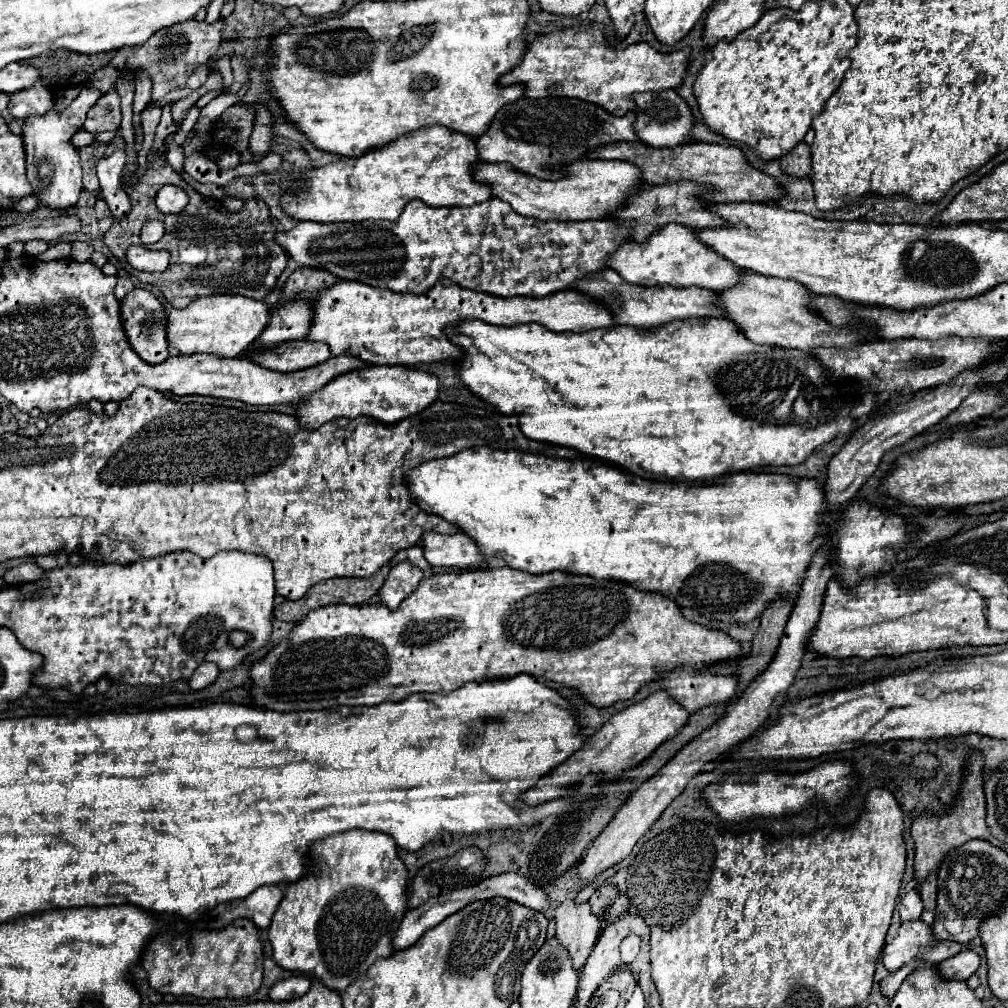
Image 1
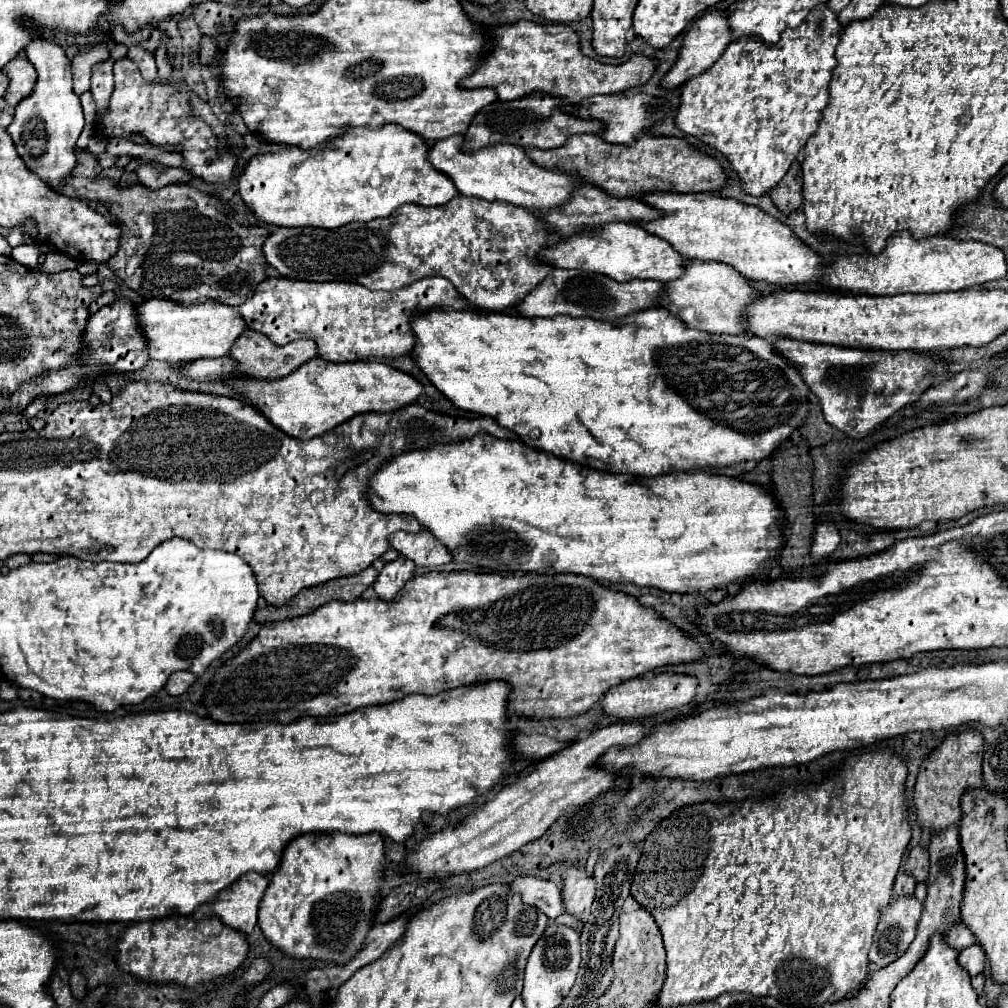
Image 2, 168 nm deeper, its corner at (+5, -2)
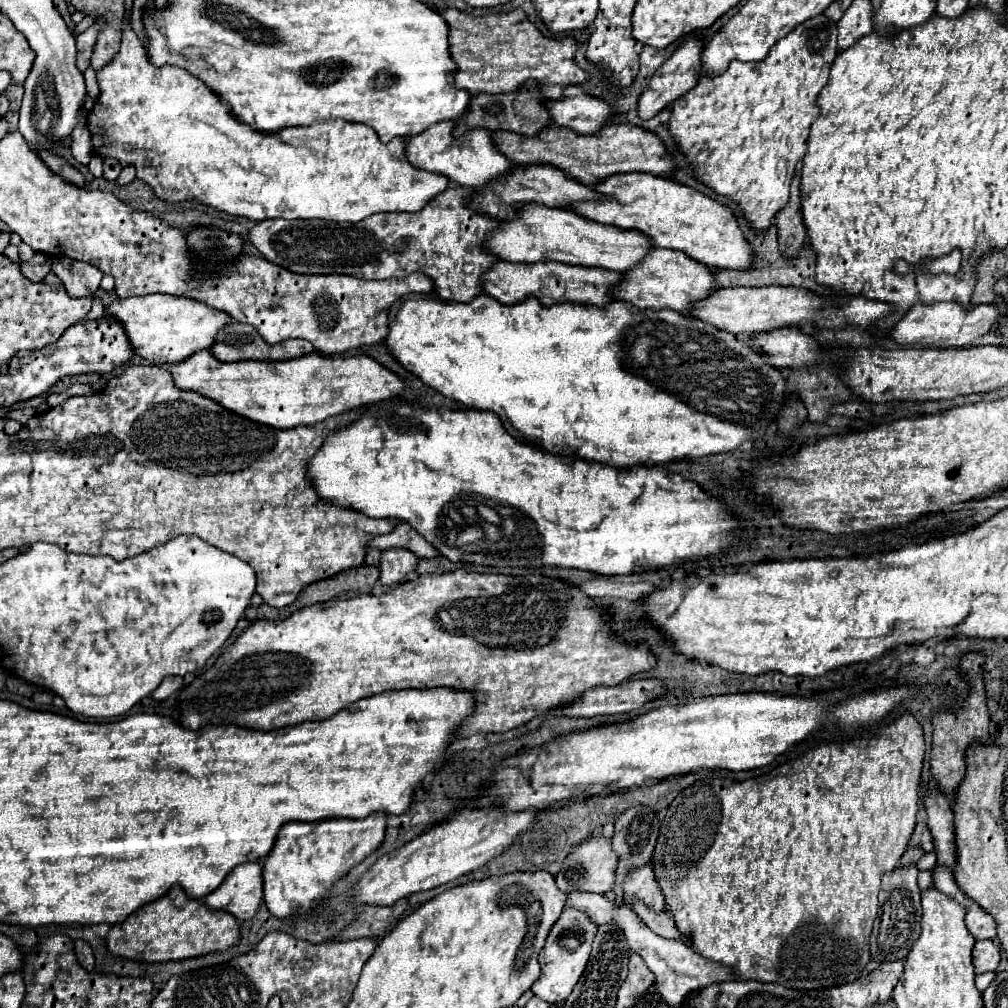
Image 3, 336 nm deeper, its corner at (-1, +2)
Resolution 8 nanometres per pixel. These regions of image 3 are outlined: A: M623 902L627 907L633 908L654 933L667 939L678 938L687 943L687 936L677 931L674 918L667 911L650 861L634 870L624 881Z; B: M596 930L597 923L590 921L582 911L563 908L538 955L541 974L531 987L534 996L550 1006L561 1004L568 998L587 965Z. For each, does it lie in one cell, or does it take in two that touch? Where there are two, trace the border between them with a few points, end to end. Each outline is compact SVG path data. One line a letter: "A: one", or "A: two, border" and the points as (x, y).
A: two, border (633, 907), (632, 905), (636, 901), (642, 902), (657, 911), (662, 911), (665, 907)
B: one

